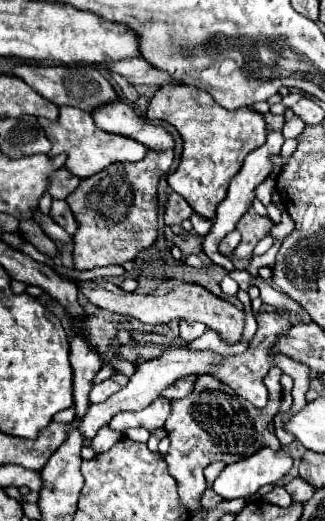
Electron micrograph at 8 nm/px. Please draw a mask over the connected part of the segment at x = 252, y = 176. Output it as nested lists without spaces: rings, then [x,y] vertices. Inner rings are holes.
[[[268,131],[268,139],[266,139],[266,143],[264,143],[262,147],[254,149],[254,151],[246,157],[246,161],[244,161],[240,173],[230,181],[228,195],[226,195],[226,199],[218,205],[218,215],[216,215],[216,219],[214,219],[214,227],[212,227],[212,231],[210,231],[210,233],[204,237],[204,241],[202,241],[204,253],[210,257],[210,261],[212,261],[214,265],[220,265],[220,267],[224,267],[224,269],[228,269],[228,271],[234,269],[232,261],[226,259],[226,257],[222,257],[222,253],[218,251],[218,243],[222,241],[222,237],[224,237],[226,233],[230,233],[230,231],[236,229],[236,225],[238,225],[238,221],[242,219],[242,215],[252,207],[252,201],[256,199],[254,189],[256,189],[256,187],[258,187],[258,185],[270,175],[270,171],[272,171],[272,157],[280,155],[280,147],[282,147],[282,143],[284,143],[284,135],[282,135],[282,131]]]

